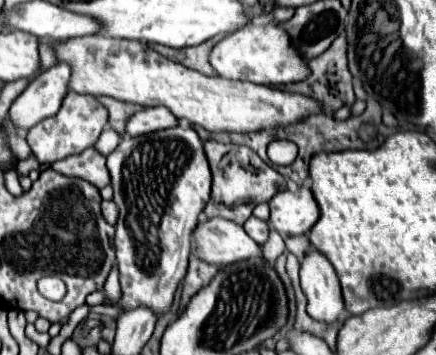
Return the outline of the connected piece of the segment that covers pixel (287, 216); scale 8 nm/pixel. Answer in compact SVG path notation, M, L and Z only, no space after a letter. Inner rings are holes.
M300 188L296 194L280 192L270 200L270 228L280 236L302 236L310 230L318 216L318 204L310 188ZM300 192L300 194L298 194Z

